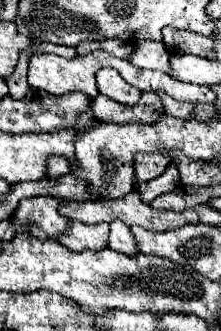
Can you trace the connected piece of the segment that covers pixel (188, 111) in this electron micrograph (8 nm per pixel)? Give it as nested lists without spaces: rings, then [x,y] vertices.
[[[158,92],[158,96],[162,100],[162,106],[164,106],[166,114],[170,114],[174,118],[180,118],[180,120],[192,120],[194,118],[194,104],[174,100],[172,96],[166,96],[166,92]]]

